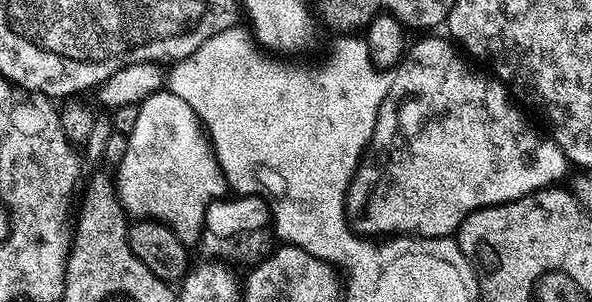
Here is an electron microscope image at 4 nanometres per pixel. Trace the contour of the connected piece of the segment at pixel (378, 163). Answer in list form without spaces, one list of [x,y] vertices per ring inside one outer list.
[[[439,34],[426,35],[429,37],[419,41],[416,45],[414,43],[405,57],[406,62],[398,65],[389,94],[384,98],[379,111],[379,118],[371,143],[362,157],[359,169],[355,172],[355,177],[351,180],[351,186],[347,191],[347,218],[351,221],[352,228],[371,238],[379,238],[384,234],[428,236],[429,238],[454,237],[459,231],[461,222],[465,222],[465,218],[469,214],[494,204],[504,204],[510,200],[516,200],[529,195],[530,192],[540,192],[542,188],[558,185],[562,181],[559,179],[566,174],[567,168],[569,169],[567,155],[555,145],[555,141],[546,135],[543,135],[544,137],[539,136],[538,130],[519,113],[521,111],[520,105],[508,92],[506,84],[498,78],[492,78],[490,75],[487,75],[488,77],[482,76],[481,73],[474,72],[466,64],[468,61],[461,55],[460,49],[450,39],[444,38],[442,40],[441,37],[435,35]]]

